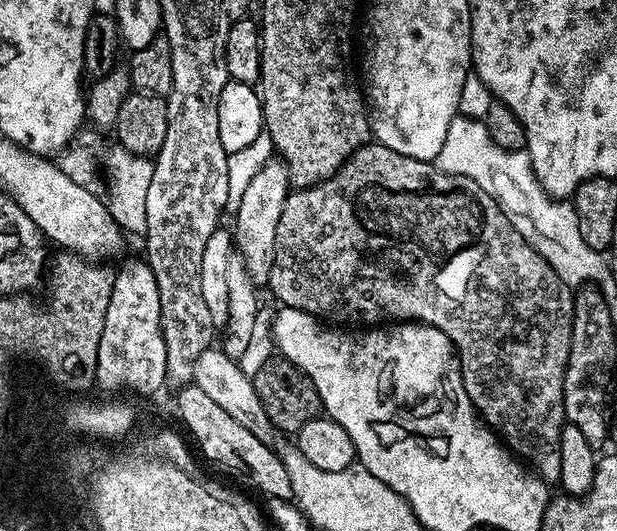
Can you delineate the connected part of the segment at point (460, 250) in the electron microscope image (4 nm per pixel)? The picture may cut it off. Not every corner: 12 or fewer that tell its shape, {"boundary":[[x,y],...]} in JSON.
{"boundary":[[368,142],[280,210],[268,289],[431,324],[560,478],[571,285],[472,178]]}

